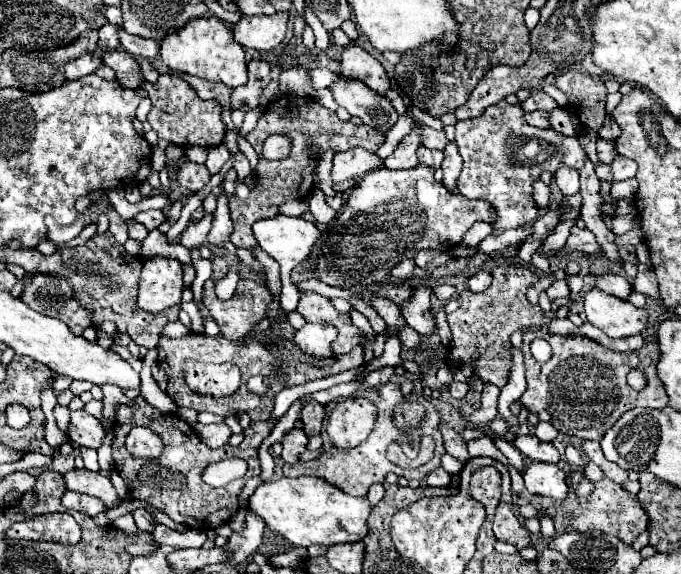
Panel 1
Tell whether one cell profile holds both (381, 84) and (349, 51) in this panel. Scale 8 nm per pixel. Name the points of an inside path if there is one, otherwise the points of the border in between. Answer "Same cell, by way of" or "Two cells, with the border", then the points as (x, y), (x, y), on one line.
Same cell, by way of (378, 82), (374, 75)

